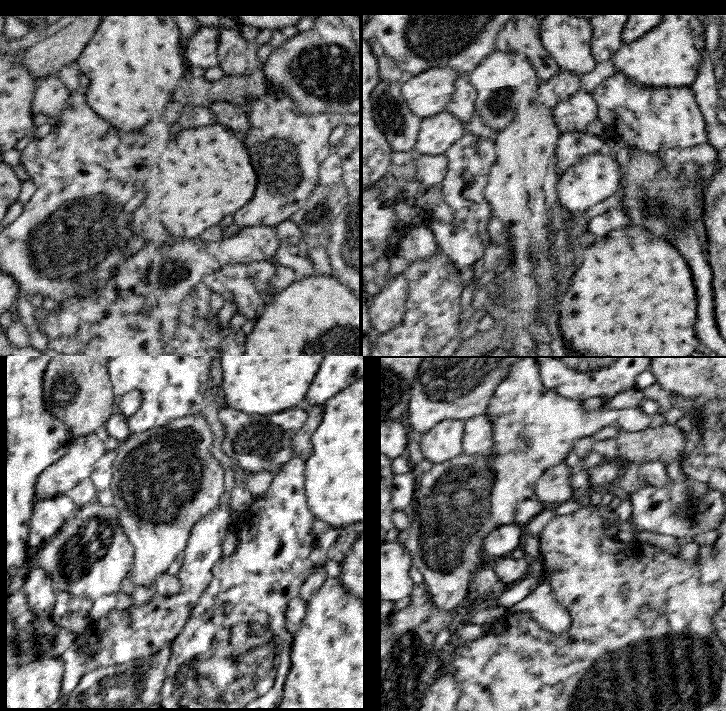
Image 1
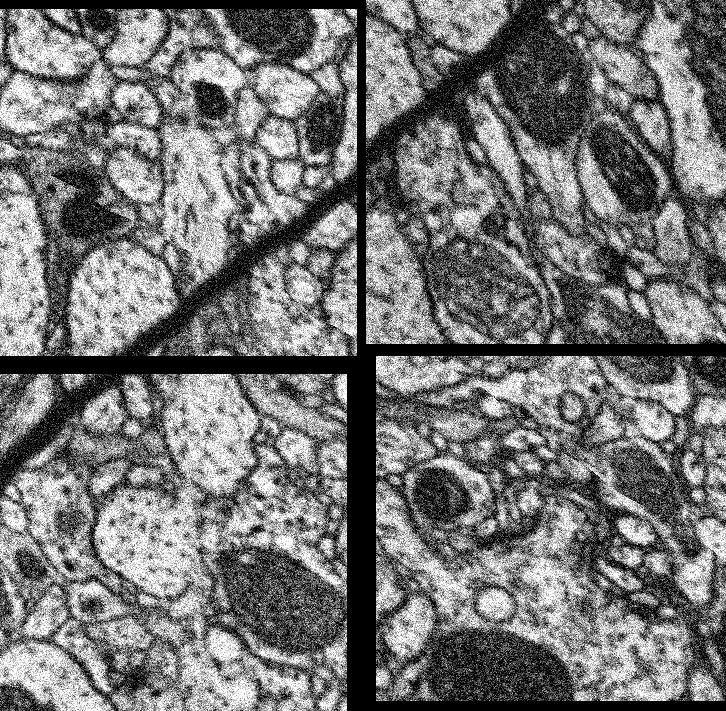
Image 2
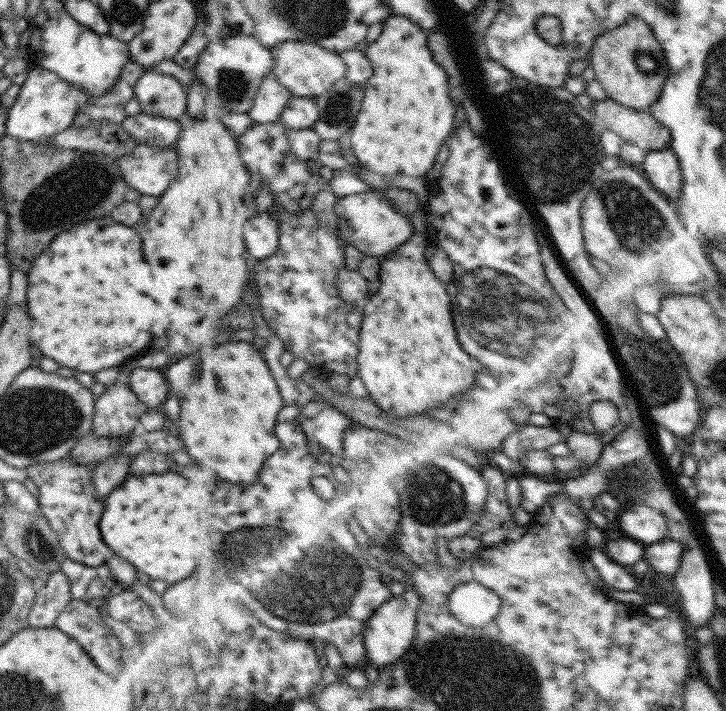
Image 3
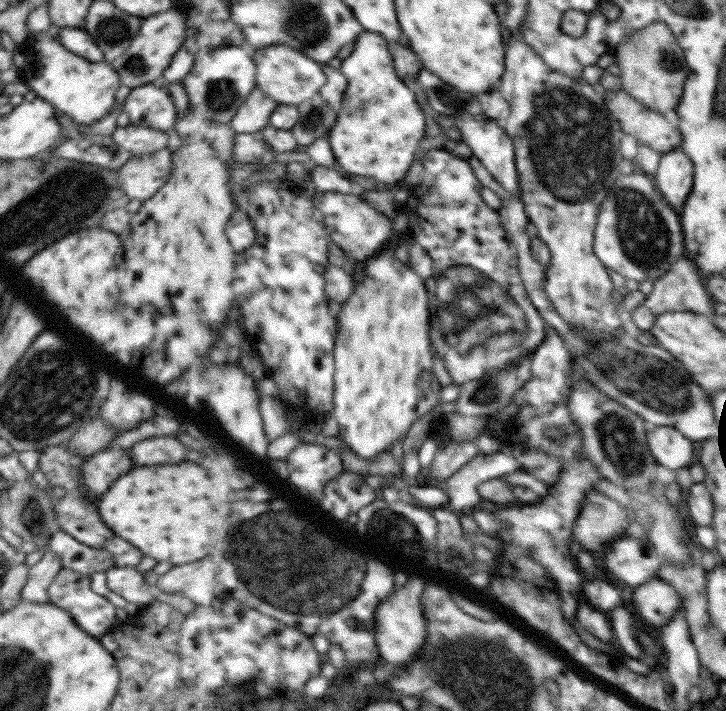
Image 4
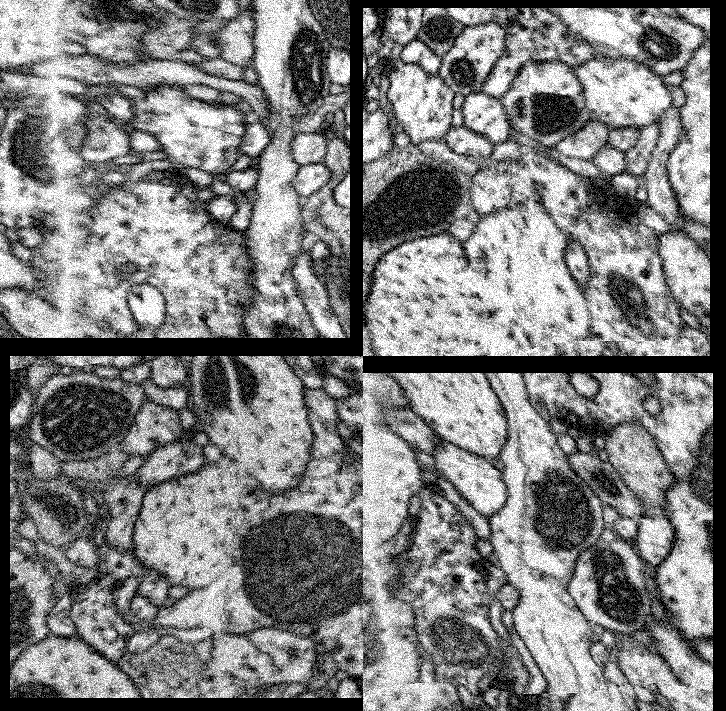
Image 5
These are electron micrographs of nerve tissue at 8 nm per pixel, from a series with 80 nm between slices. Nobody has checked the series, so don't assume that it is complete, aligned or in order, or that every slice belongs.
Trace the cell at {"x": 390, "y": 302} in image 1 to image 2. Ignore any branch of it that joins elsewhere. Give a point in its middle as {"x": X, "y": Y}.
{"x": 306, "y": 289}

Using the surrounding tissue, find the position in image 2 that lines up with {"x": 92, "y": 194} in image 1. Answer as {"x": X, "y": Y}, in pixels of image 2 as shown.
{"x": 259, "y": 554}

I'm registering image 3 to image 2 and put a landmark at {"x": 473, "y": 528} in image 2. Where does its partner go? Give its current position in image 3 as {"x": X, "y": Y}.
{"x": 465, "y": 527}

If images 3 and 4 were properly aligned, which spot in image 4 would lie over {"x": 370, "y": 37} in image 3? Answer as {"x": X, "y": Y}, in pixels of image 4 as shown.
{"x": 345, "y": 51}

